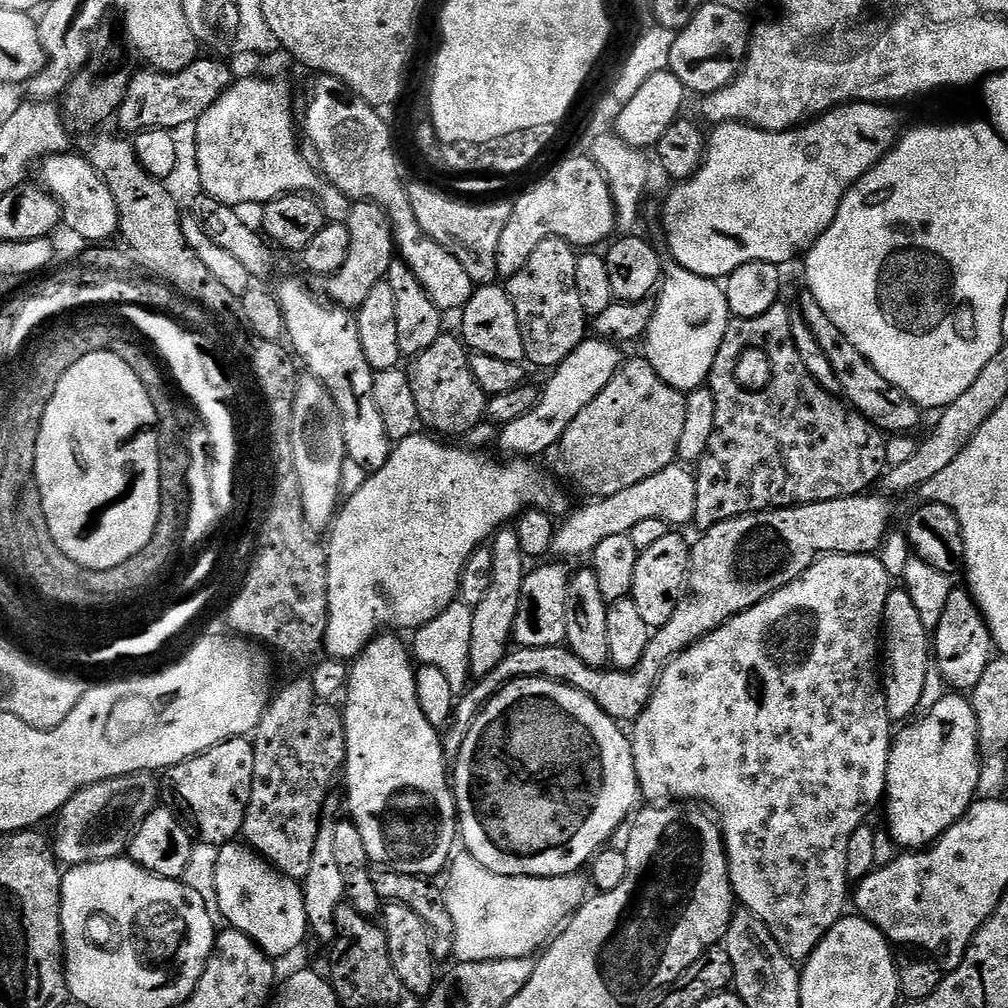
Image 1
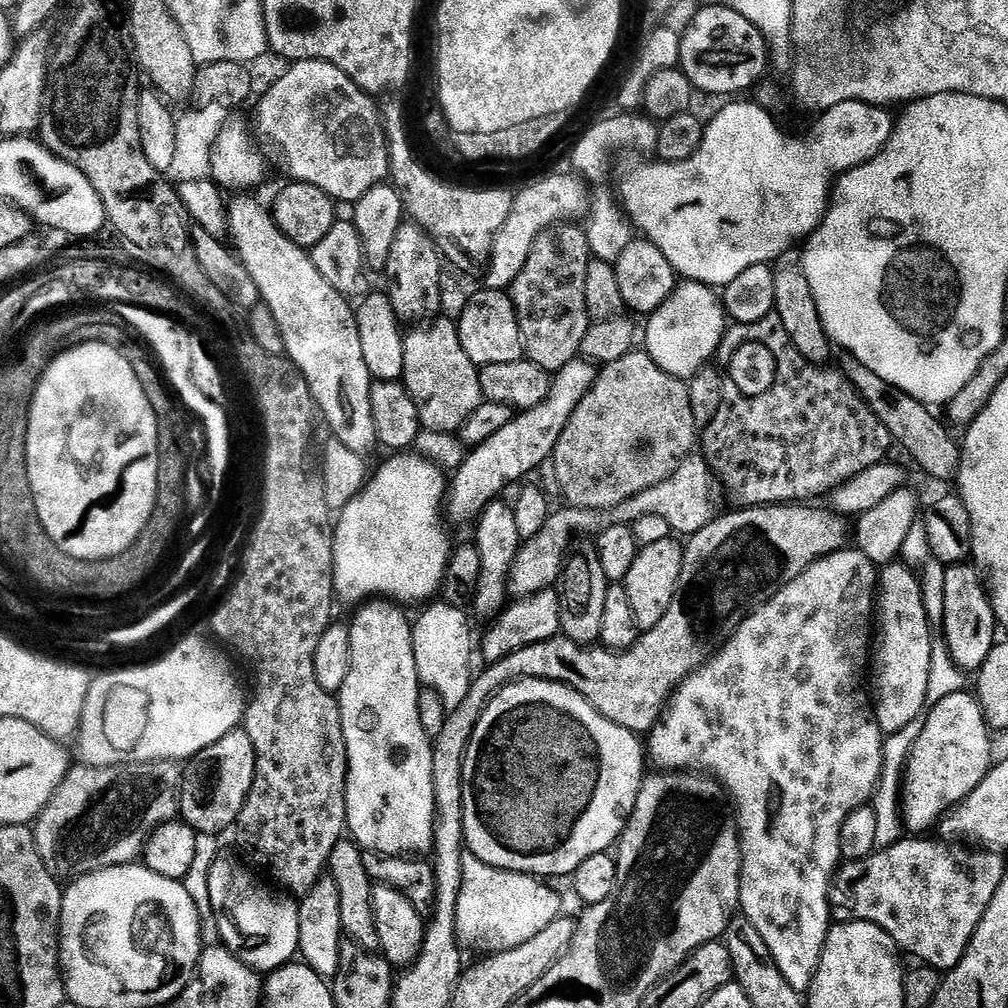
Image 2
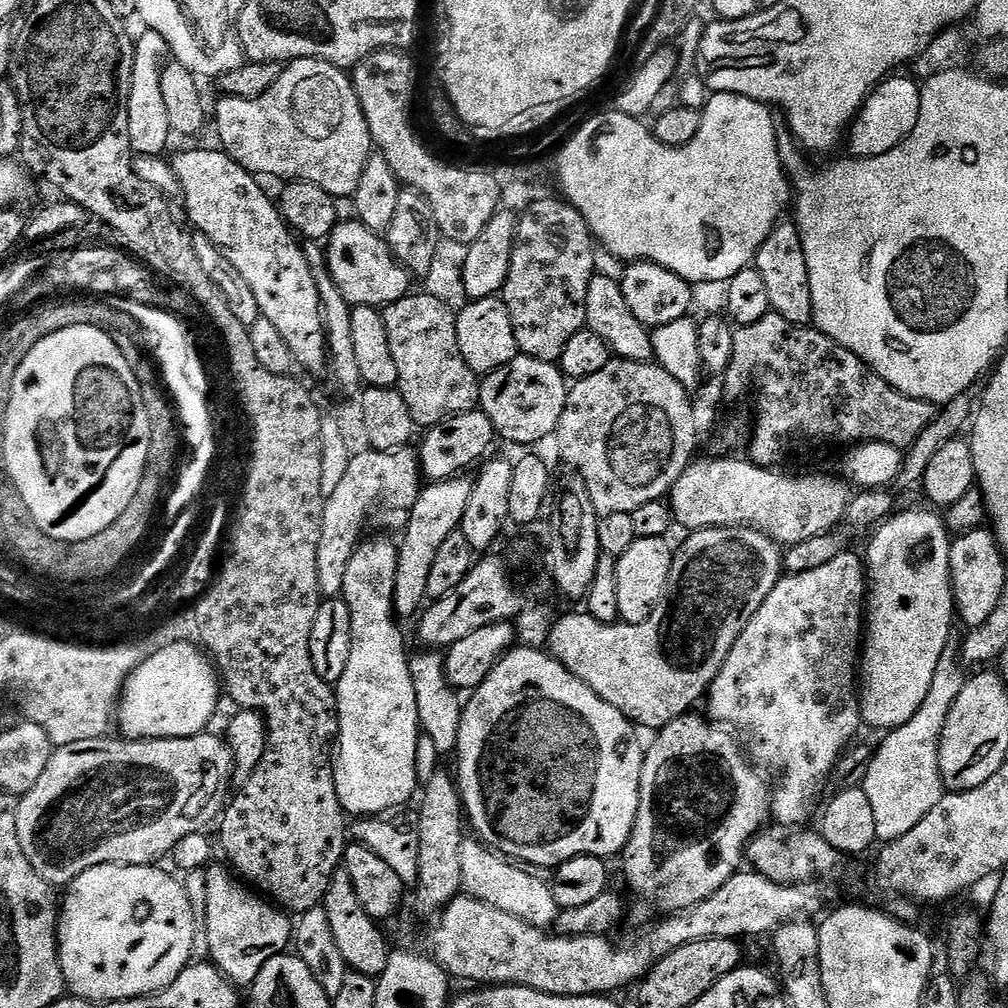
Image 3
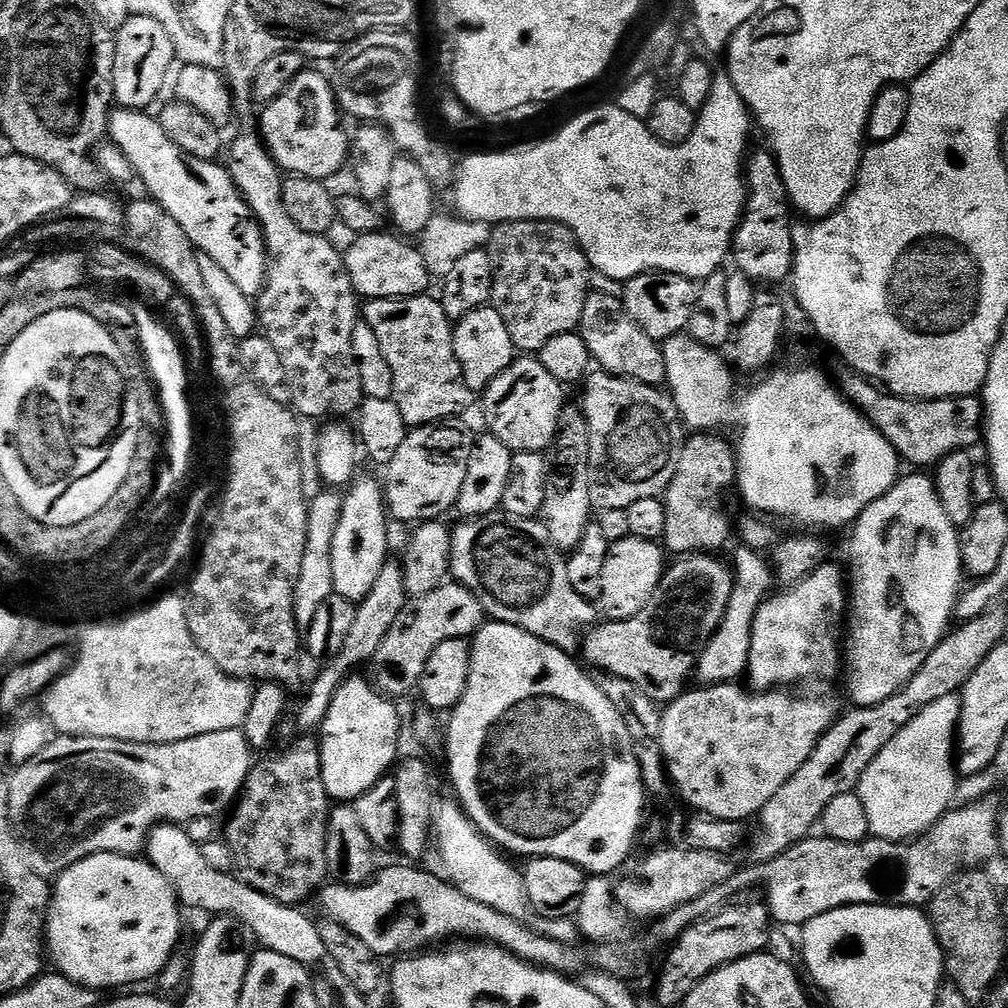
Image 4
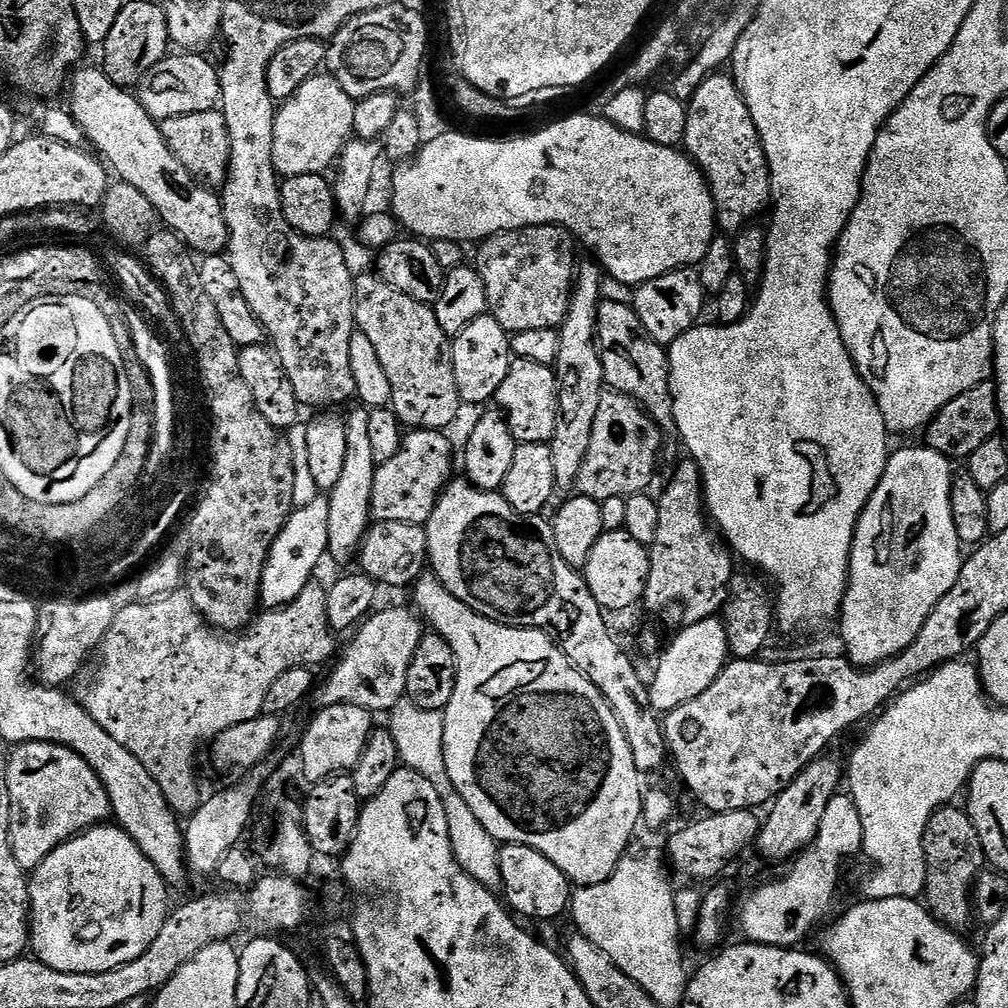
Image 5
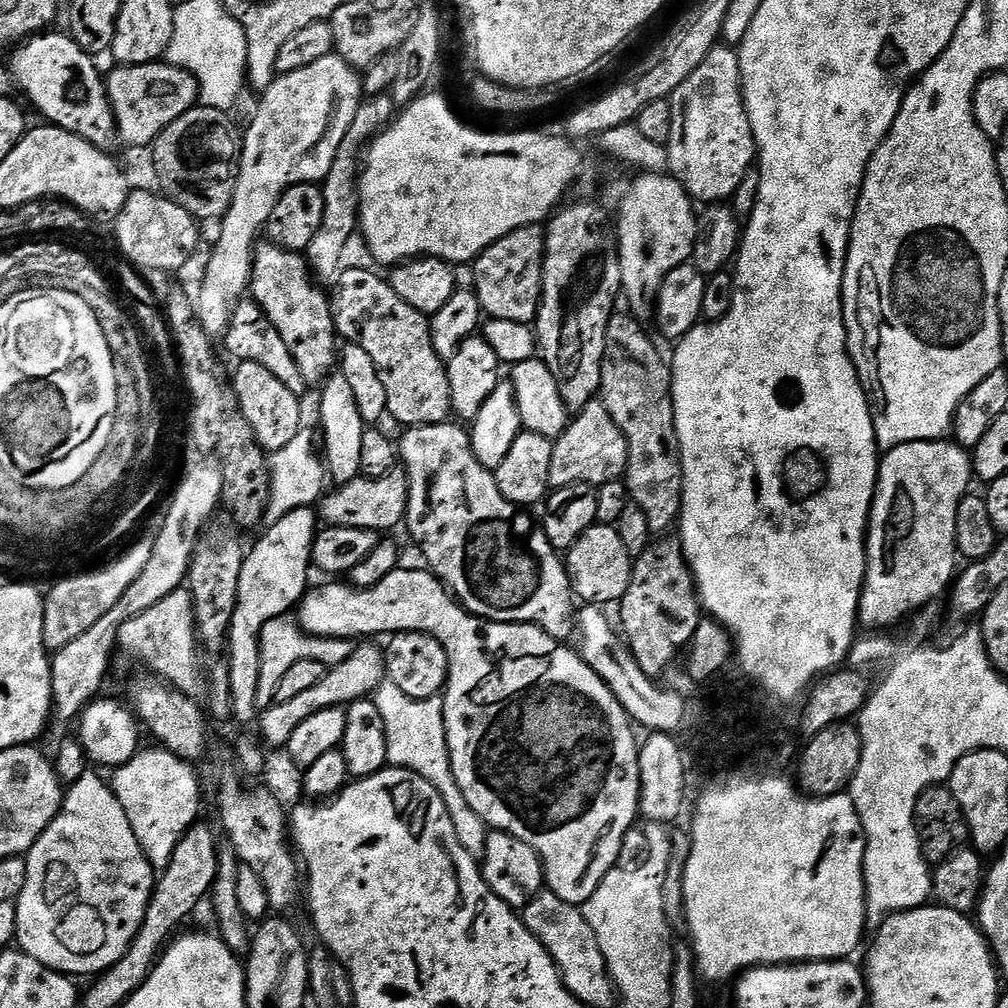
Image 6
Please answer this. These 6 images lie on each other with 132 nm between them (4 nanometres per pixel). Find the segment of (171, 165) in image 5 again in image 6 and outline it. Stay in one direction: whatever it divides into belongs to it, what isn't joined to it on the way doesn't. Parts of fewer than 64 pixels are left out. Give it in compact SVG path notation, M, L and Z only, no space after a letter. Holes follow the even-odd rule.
M48 30L43 34L29 36L15 49L17 52L13 54L12 60L10 59L12 79L18 85L19 91L21 88L22 91L28 92L29 102L48 119L45 121L49 125L78 134L99 148L111 149L111 144L117 143L118 133L105 77L102 72L100 76L99 70L96 69L96 64L92 61L95 59L84 52L71 35L64 33L63 36L56 31Z

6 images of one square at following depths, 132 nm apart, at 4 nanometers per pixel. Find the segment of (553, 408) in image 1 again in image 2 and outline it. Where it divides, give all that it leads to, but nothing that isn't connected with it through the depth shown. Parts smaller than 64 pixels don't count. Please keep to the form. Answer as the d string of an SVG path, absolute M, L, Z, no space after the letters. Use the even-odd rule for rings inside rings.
M571 360L552 376L548 396L542 403L513 415L511 422L502 426L494 438L486 438L486 442L465 455L459 470L451 473L446 488L446 510L448 506L448 516L454 523L475 521L480 511L503 493L500 492L503 488L510 487L515 480L523 481L528 478L523 476L530 475L539 464L547 465L551 461L558 438L566 422L570 422L570 414L595 382L597 371L597 365L589 364L587 360Z

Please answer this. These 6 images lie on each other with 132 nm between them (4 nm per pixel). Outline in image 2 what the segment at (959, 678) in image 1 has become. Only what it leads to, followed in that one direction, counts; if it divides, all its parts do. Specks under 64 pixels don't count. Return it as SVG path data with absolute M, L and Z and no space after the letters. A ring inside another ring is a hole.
M971 563L945 567L946 586L942 586L944 637L954 662L965 673L975 673L990 658L990 650L998 643L998 625L992 609L992 598L983 575Z

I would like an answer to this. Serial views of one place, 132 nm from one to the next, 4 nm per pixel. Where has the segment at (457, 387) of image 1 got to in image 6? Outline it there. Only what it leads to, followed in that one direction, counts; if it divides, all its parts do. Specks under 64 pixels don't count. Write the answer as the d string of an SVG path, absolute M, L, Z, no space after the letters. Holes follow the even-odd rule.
M362 269L346 270L335 277L336 289L331 289L330 299L337 333L347 343L362 346L362 350L370 354L374 367L378 369L378 378L382 378L382 386L386 390L386 406L391 419L396 419L403 426L445 423L453 415L450 378L446 361L434 350L429 317L414 310L414 306L406 306L406 302L394 294L387 279L376 275L373 270Z

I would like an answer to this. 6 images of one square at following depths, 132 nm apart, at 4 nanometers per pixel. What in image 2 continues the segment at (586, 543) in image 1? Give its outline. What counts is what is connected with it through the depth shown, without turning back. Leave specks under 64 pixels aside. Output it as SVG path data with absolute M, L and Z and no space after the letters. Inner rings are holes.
M693 454L684 459L682 466L678 466L678 470L674 470L674 474L666 478L666 482L658 482L658 486L650 486L650 490L642 490L642 494L634 494L634 498L622 502L616 508L609 508L607 512L595 512L589 508L571 506L564 506L561 512L553 511L546 526L539 528L517 549L516 556L512 559L512 566L508 570L507 591L511 595L513 592L513 597L516 598L549 591L560 575L560 569L577 534L599 534L612 524L631 526L634 522L638 522L638 518L646 518L646 514L658 514L658 518L670 522L673 533L684 538L694 535L718 515L716 486L718 488L711 466L706 463L703 455Z

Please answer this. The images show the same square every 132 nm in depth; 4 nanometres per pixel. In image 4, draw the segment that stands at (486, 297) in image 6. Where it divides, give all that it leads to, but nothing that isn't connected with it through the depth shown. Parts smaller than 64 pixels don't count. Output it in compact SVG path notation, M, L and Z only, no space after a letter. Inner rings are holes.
M505 220L495 225L486 251L492 258L490 304L498 310L498 314L502 314L502 322L506 322L506 330L510 330L517 353L538 354L550 338L579 329L594 269L578 238L566 225L553 220Z

